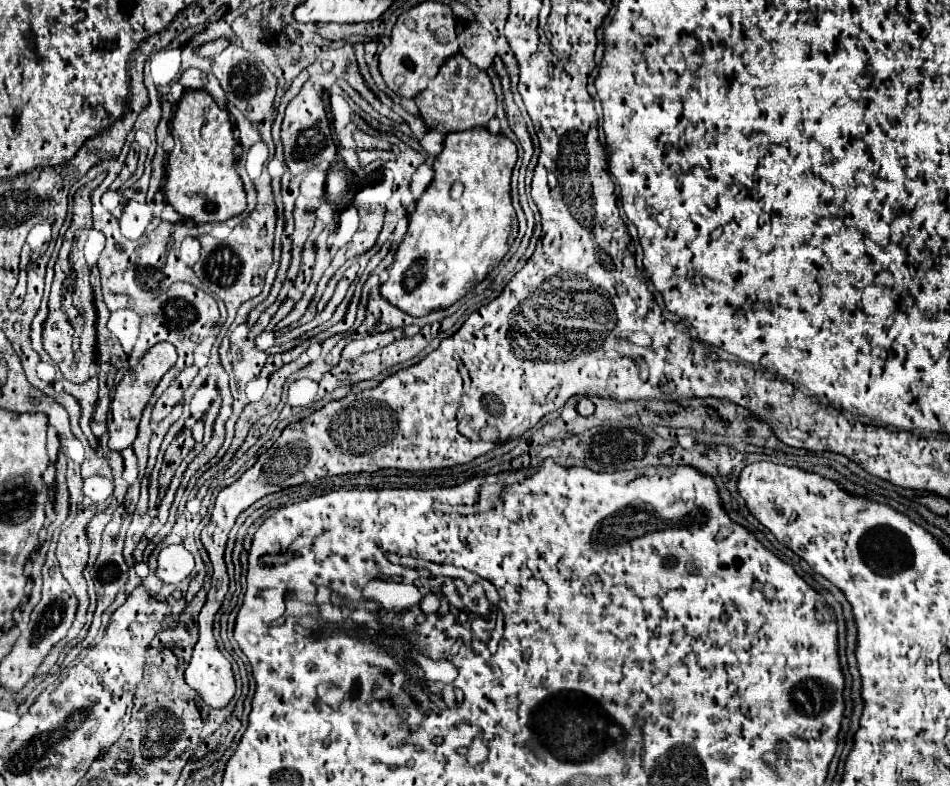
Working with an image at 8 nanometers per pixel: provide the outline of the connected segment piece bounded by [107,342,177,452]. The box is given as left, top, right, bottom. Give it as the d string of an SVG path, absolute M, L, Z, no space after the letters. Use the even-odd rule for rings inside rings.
M157 342L141 360L137 366L129 368L129 372L123 376L123 380L117 384L115 388L115 396L111 400L109 412L107 412L107 432L109 432L109 448L111 450L125 450L133 444L133 440L137 438L137 426L141 420L141 412L145 408L145 404L149 402L155 386L159 384L161 376L175 364L177 360L177 352L175 346L171 342Z

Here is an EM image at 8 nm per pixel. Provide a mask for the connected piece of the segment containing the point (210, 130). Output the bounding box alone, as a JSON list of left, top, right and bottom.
[163,90,245,224]

